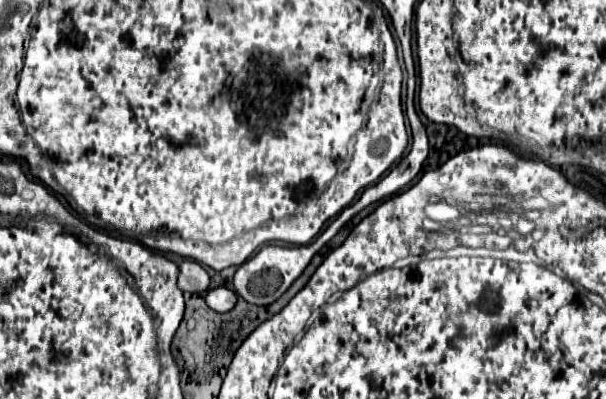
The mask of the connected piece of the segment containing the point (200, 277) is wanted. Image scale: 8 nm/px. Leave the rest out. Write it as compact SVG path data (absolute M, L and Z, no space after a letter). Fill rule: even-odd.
M183 259L179 263L179 277L177 277L177 285L181 291L189 291L189 293L203 293L209 289L209 275L203 269L203 265L199 265L193 259Z

